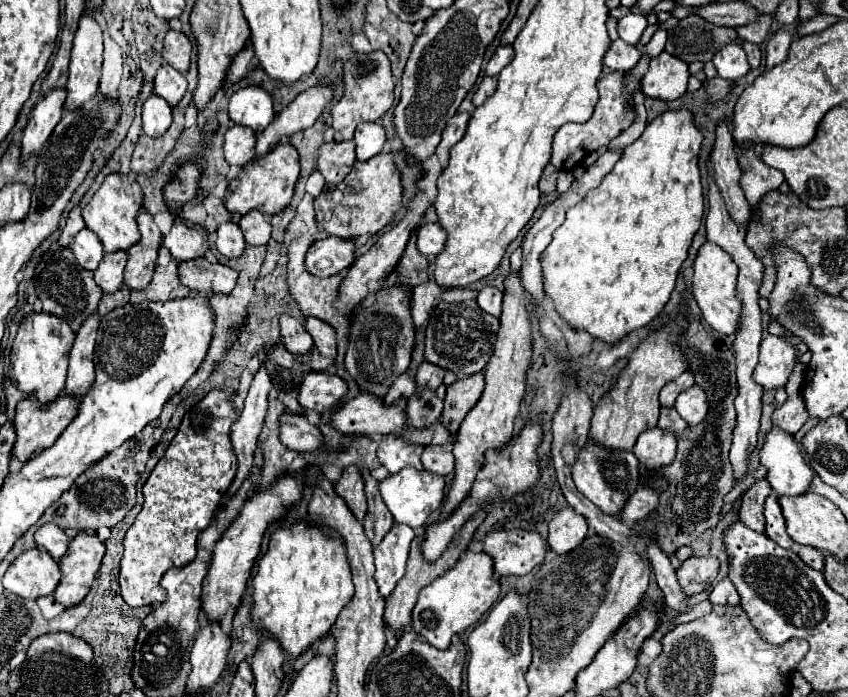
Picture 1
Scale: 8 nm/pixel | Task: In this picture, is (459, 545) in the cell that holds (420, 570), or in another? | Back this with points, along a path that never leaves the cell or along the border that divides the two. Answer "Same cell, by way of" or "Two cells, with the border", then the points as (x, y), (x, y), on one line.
Same cell, by way of (429, 570)

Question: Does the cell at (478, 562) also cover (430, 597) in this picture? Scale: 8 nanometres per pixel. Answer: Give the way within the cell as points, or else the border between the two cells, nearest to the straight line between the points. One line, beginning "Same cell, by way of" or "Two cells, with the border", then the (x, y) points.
Same cell, by way of (477, 561)

